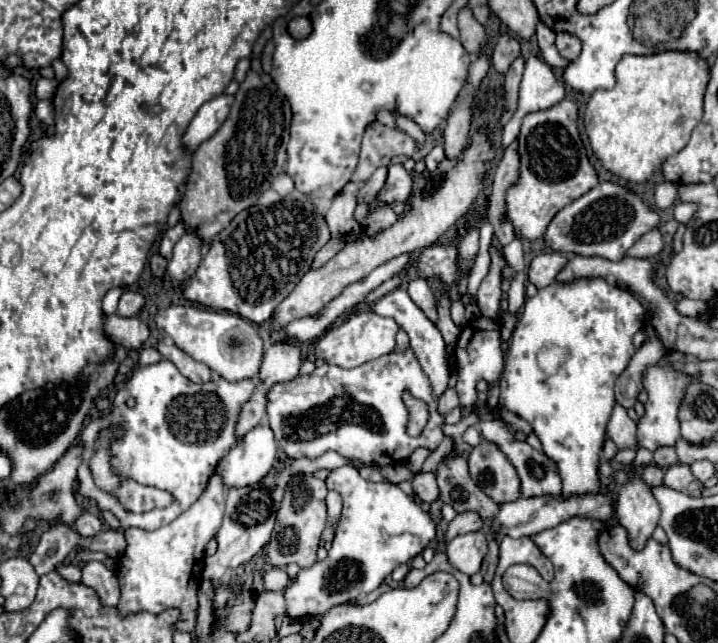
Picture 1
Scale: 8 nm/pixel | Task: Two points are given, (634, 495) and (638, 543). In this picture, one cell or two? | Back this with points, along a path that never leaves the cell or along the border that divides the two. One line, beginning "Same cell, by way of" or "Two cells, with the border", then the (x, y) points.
Same cell, by way of (644, 531)

